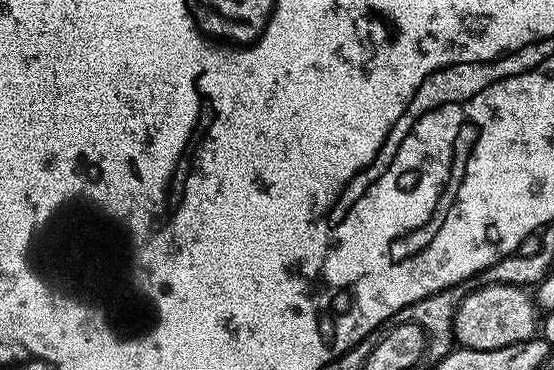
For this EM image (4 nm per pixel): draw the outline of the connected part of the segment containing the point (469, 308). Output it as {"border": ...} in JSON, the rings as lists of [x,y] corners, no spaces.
{"border":[[[487,283],[464,294],[452,314],[452,334],[461,347],[470,350],[507,347],[532,338],[538,330],[538,306],[525,287]]]}

